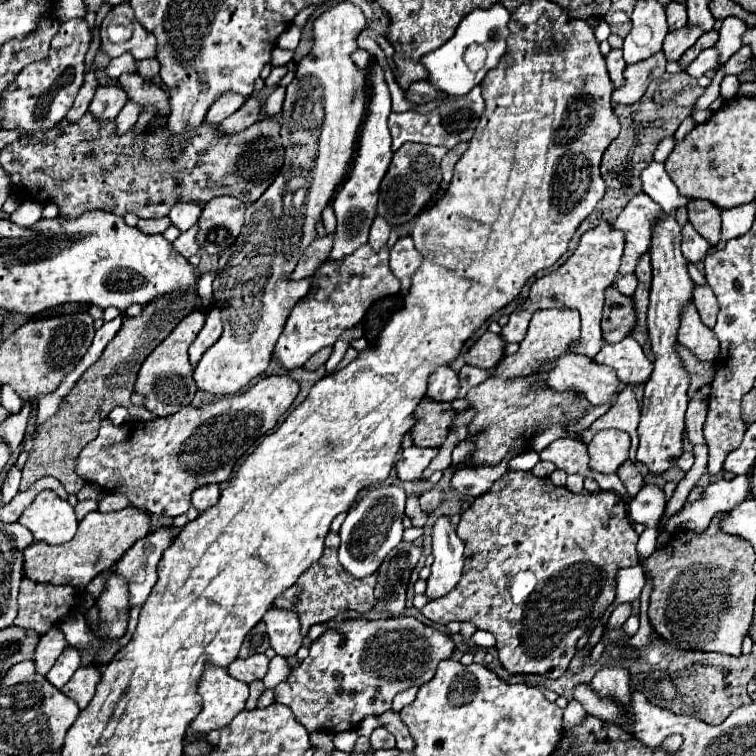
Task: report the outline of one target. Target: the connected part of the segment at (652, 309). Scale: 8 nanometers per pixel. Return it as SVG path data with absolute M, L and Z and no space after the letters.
M672 212L672 216L668 216L668 214L666 214L666 216L664 216L664 220L660 220L660 224L656 224L656 232L654 232L654 236L652 236L652 246L650 246L650 256L652 256L652 274L654 274L654 278L652 278L652 290L650 290L650 306L648 306L648 320L646 320L646 324L648 324L648 334L650 334L652 352L654 352L656 360L654 360L654 372L652 372L652 376L648 378L648 382L644 384L644 402L642 402L640 424L638 424L640 446L638 446L638 454L636 454L636 458L638 458L638 462L644 462L644 464L650 468L650 472L654 472L654 474L662 474L664 470L672 468L672 466L676 464L678 456L682 454L684 412L686 412L686 404L688 404L688 386L690 386L690 374L686 372L686 368L684 368L684 364L682 364L682 360L680 360L680 354L678 354L678 350L676 350L676 332L678 332L678 328L680 328L680 312L684 310L684 306L686 306L686 304L688 304L688 300L692 298L692 288L694 288L694 282L692 282L692 280L690 280L690 276L688 276L688 270L686 270L686 260L684 260L684 256L682 256L682 252L680 252L680 224L676 222L676 218L674 218L674 212Z

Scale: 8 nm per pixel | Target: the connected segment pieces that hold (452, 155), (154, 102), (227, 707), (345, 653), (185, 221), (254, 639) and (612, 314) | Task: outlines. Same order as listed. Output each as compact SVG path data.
M460 142L460 144L456 144L454 148L450 148L450 150L446 152L446 156L442 158L444 182L450 182L450 180L452 180L452 168L454 168L454 164L458 162L458 158L466 152L466 148L468 148L468 142Z
M124 74L120 76L118 84L126 90L128 100L136 102L142 110L152 106L156 108L158 116L168 116L170 114L170 102L168 96L162 88L152 84L150 80L140 80L138 74Z
M206 668L198 682L198 696L202 698L202 710L192 720L190 730L196 736L206 736L212 730L220 730L232 722L232 718L244 710L248 698L248 684L228 676L226 668Z
M396 616L388 620L366 620L366 618L350 618L340 622L334 628L328 628L318 640L312 642L310 654L306 660L294 668L288 678L274 688L274 700L278 704L284 704L292 710L296 720L304 724L310 732L316 730L332 730L332 732L342 732L342 730L352 730L358 726L358 722L372 714L380 714L390 710L392 698L410 688L410 686L420 686L432 680L436 672L436 664L440 660L446 660L452 656L454 642L450 636L418 622L416 618L410 616Z
M178 200L174 204L174 208L170 210L170 214L168 214L168 218L172 220L172 224L178 226L180 232L192 228L196 224L198 216L200 216L200 204L192 202L192 200L186 200L186 202Z
M252 634L244 640L242 648L240 648L240 658L250 656L250 654L258 654L258 652L266 652L266 648L270 646L270 640L266 634Z
M615 285L610 286L606 290L606 302L602 314L602 336L606 338L606 342L616 344L624 340L634 326L636 326L634 298L620 294Z

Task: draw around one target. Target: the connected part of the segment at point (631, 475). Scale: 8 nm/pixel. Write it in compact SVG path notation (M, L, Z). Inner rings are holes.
M626 460L626 462L618 468L616 474L618 474L618 478L622 480L622 484L624 484L626 492L630 494L630 498L634 498L634 496L640 492L640 488L644 486L644 478L642 478L638 466L636 466L634 462L630 462L630 460Z

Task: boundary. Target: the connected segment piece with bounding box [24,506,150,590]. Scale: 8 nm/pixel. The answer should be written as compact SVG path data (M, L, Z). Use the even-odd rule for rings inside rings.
M136 506L122 508L118 512L90 512L80 522L76 536L62 546L52 546L46 542L34 542L24 552L24 576L36 582L50 582L50 584L68 584L78 590L86 588L88 582L112 568L120 556L140 538L150 534L150 514Z

